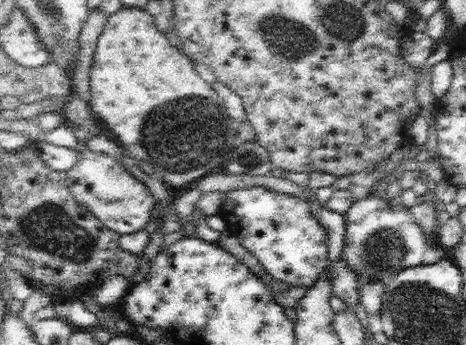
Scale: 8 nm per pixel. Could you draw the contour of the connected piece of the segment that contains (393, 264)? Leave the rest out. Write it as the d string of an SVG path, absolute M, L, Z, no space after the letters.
M366 184L359 191L359 199L353 204L353 208L346 213L347 217L347 243L344 251L344 259L358 275L368 277L368 282L383 281L391 282L394 276L405 272L407 269L416 267L423 263L423 251L427 245L427 237L413 221L410 208L405 205L393 206L387 197L377 197L373 191L367 189Z

